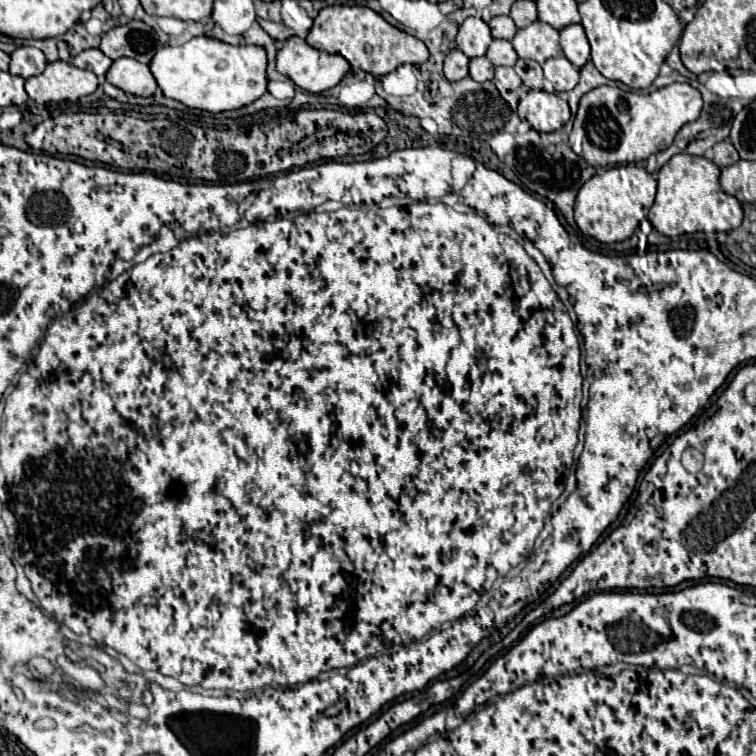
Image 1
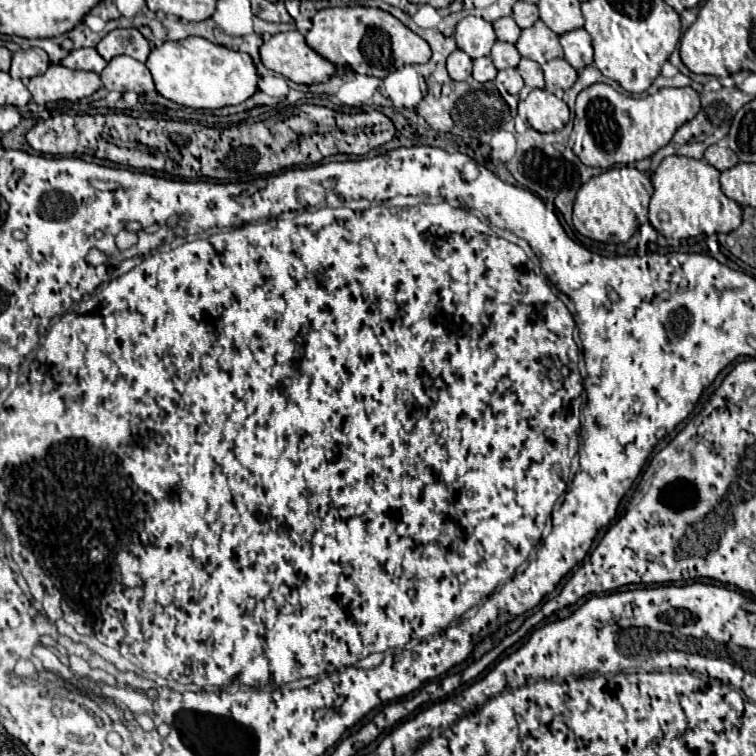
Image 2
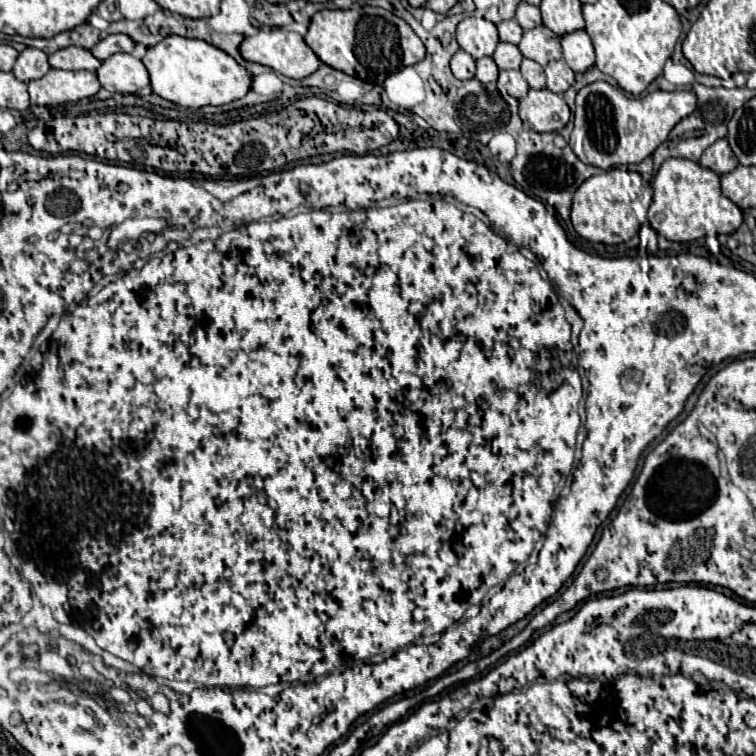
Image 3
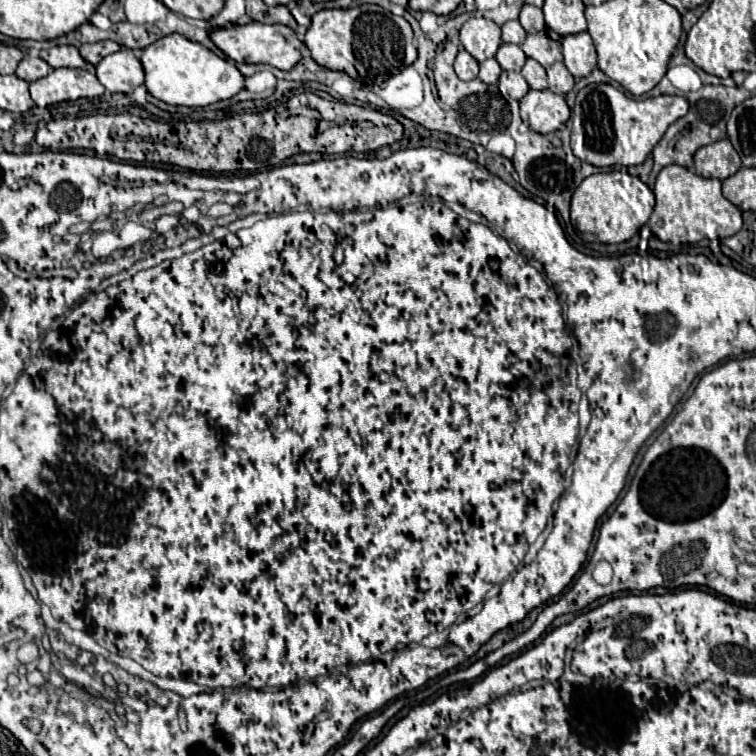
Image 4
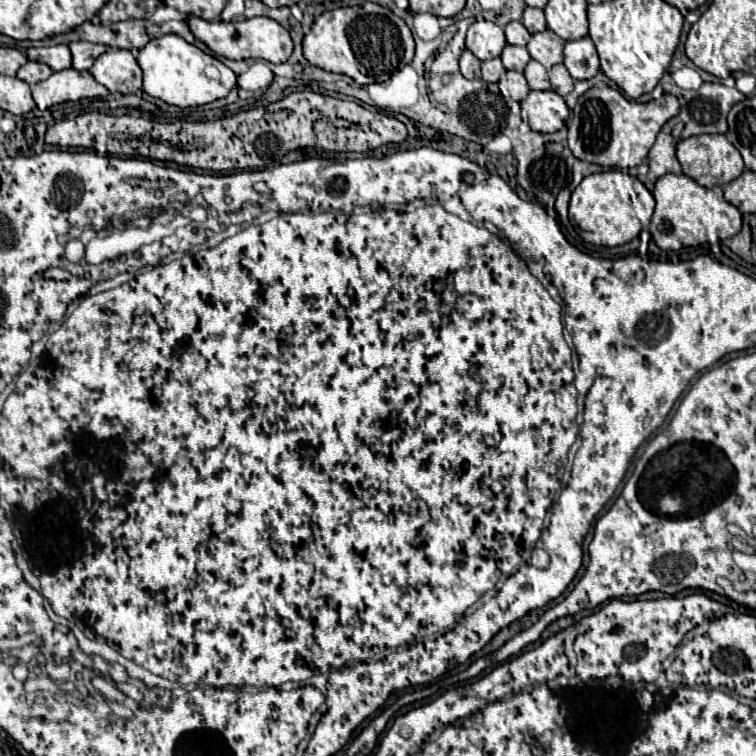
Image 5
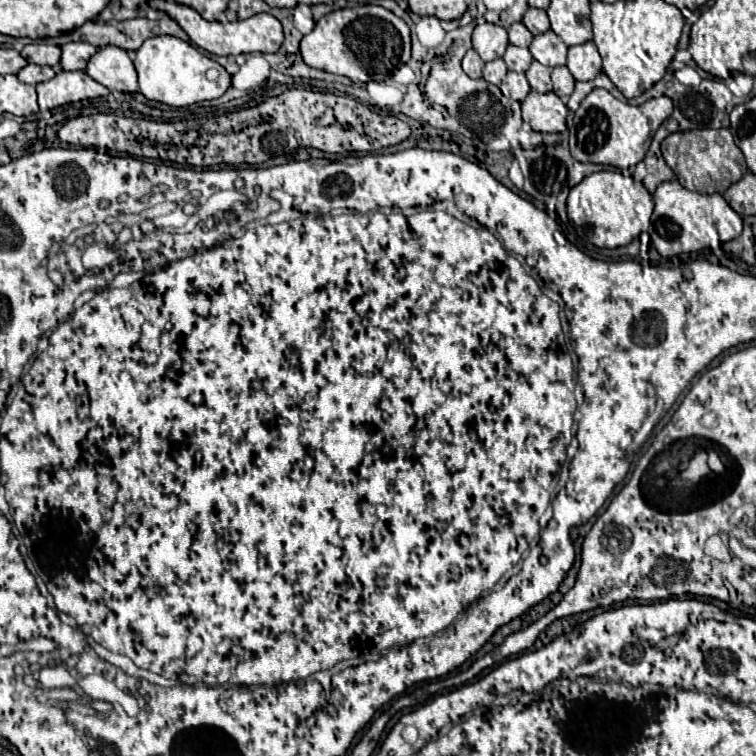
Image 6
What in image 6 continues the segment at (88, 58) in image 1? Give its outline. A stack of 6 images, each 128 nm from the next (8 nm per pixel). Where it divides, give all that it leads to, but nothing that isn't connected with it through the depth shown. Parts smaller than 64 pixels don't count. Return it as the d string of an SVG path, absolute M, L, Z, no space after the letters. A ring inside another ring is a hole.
M28 44L20 52L28 62L34 62L38 66L56 66L60 62L60 48L58 46L46 46L46 44Z

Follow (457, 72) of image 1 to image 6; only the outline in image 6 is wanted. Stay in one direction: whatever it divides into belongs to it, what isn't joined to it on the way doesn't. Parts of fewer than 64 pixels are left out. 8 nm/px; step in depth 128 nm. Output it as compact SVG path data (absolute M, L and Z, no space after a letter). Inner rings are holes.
M468 50L464 60L462 60L462 68L470 78L482 78L482 70L484 70L484 60L474 52Z

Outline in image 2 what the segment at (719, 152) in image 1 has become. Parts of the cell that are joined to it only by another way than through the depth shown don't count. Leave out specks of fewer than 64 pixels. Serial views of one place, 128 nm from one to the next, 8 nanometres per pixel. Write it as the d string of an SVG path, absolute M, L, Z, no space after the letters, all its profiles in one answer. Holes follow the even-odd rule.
M714 144L714 146L710 146L706 152L704 152L704 160L710 164L710 166L714 166L716 170L728 170L728 168L732 168L732 166L736 166L738 164L738 156L730 150L730 148L726 148L726 146L718 146L718 144Z

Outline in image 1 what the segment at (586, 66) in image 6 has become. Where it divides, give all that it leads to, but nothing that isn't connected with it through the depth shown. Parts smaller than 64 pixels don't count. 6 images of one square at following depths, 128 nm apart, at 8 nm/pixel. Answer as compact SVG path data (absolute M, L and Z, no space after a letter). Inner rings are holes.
M572 24L560 30L560 46L562 46L564 56L576 68L582 68L590 60L590 44L580 24Z

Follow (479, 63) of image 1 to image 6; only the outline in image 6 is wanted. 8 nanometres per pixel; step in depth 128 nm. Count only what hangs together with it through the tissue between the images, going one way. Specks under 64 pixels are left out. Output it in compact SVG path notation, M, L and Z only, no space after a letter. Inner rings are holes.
M496 58L492 62L486 62L486 68L484 68L484 80L486 82L500 84L504 76L506 76L506 64L504 64L502 58Z

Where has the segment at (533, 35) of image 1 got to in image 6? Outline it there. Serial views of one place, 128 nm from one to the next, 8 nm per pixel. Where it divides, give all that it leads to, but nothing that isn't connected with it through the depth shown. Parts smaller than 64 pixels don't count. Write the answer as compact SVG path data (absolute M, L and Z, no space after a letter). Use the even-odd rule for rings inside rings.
M548 30L544 34L534 36L534 40L530 44L530 52L532 52L534 60L538 60L540 64L554 68L554 66L566 64L568 46L552 30Z

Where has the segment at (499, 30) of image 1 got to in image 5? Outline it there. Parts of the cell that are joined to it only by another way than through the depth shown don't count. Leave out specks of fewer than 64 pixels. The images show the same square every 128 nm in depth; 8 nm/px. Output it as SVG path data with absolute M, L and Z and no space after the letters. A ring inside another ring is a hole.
M510 22L510 24L504 28L504 32L506 32L508 44L516 44L516 46L526 46L528 40L530 40L530 36L532 36L532 34L524 28L522 22Z

